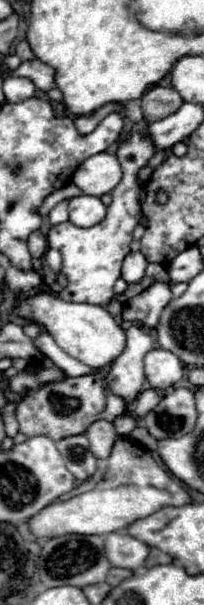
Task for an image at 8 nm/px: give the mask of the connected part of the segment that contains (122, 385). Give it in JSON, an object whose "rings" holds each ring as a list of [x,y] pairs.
{"rings":[[[129,327],[125,331],[127,343],[123,353],[115,359],[111,373],[107,375],[107,383],[111,391],[131,403],[143,387],[143,359],[155,347],[155,341],[149,333],[143,333],[139,327]]]}

